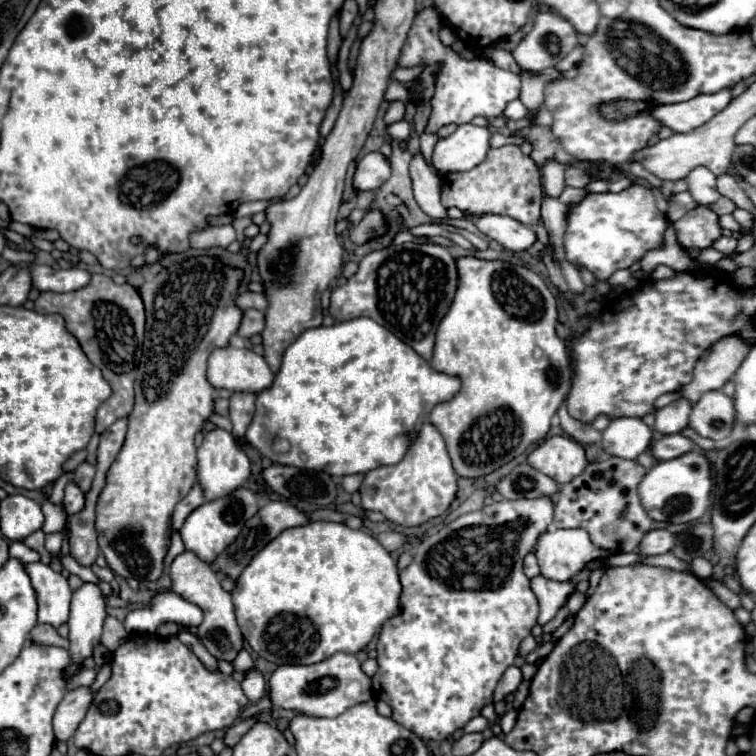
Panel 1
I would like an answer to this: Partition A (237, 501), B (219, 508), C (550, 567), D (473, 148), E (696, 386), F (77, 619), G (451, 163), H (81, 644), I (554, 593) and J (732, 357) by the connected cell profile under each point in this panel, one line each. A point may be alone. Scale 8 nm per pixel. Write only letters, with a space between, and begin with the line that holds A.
A B
C
D G
E J
F H
I

